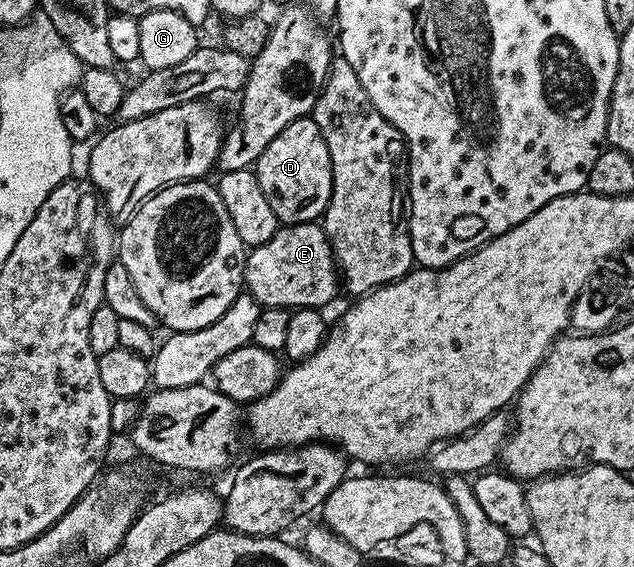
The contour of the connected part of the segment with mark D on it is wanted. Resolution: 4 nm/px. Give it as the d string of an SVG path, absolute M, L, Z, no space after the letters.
M314 117L293 120L293 124L289 124L267 145L265 152L261 152L253 169L257 184L261 184L261 192L265 192L265 200L269 200L273 212L277 212L280 223L292 226L322 219L329 204L333 172L329 148L325 148L321 128L317 128Z

